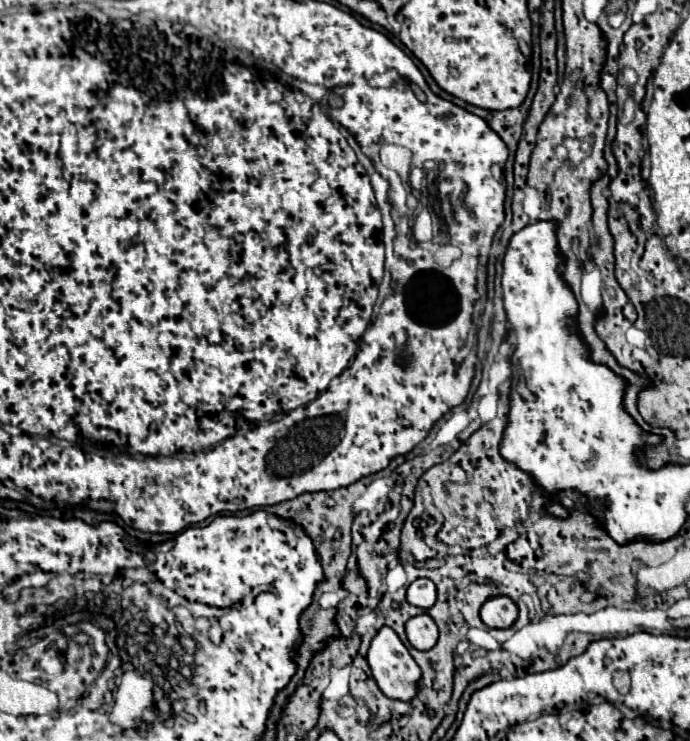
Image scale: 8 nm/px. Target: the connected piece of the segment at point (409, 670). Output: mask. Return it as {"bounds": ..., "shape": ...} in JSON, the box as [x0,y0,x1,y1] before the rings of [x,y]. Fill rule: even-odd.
{"bounds":[368,626,420,700],"shape":[[[382,626],[368,650],[368,664],[380,690],[394,700],[412,700],[420,668],[390,626]]]}

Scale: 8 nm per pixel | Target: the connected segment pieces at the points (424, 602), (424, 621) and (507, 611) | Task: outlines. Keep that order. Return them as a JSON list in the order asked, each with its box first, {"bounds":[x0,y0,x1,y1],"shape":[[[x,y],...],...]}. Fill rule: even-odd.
[{"bounds":[406,578,436,610],"shape":[[[418,578],[406,588],[406,598],[412,606],[428,610],[436,602],[436,586],[428,578]]]},{"bounds":[406,614,438,650],"shape":[[[418,614],[406,622],[406,636],[418,650],[428,650],[438,640],[438,626],[428,614]]]},{"bounds":[480,596,518,628],"shape":[[[492,596],[482,604],[480,618],[490,628],[508,628],[518,618],[518,608],[508,596]]]}]

